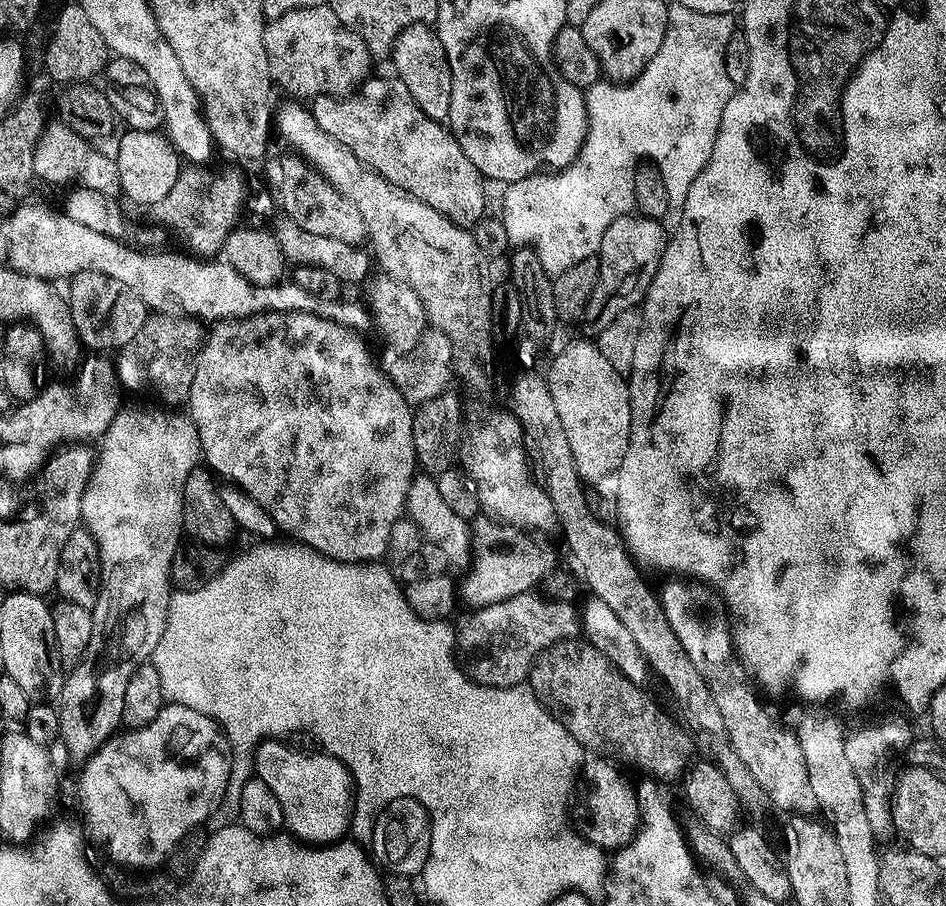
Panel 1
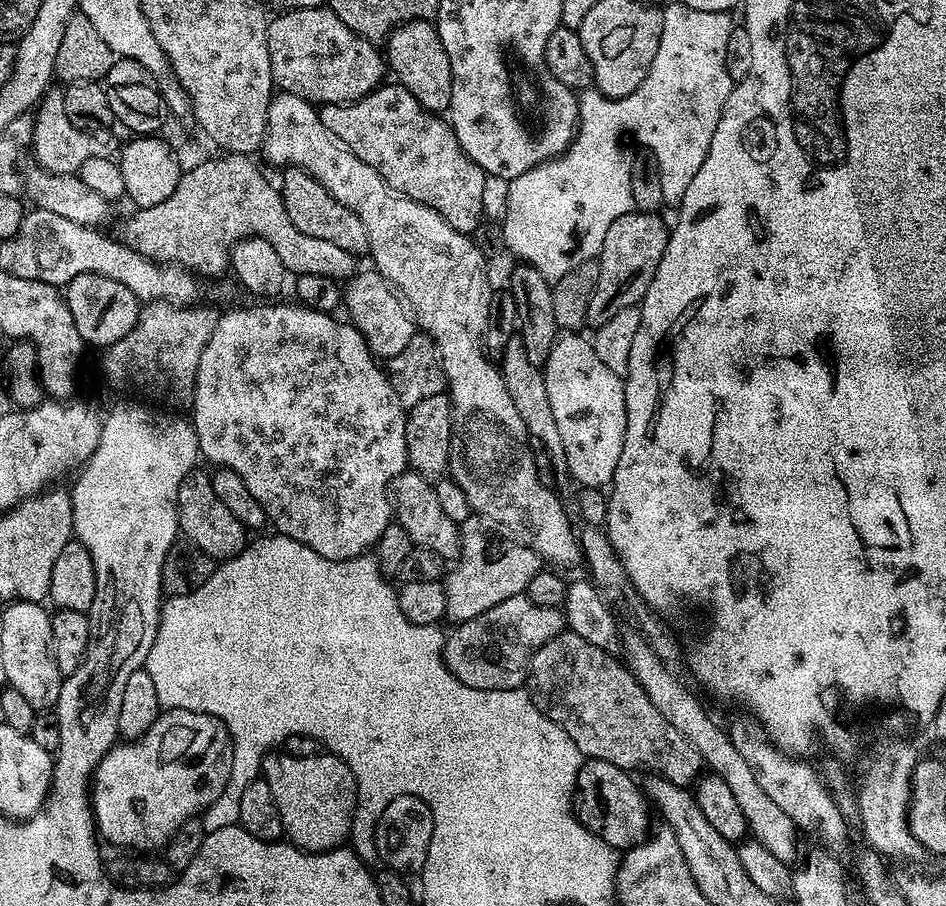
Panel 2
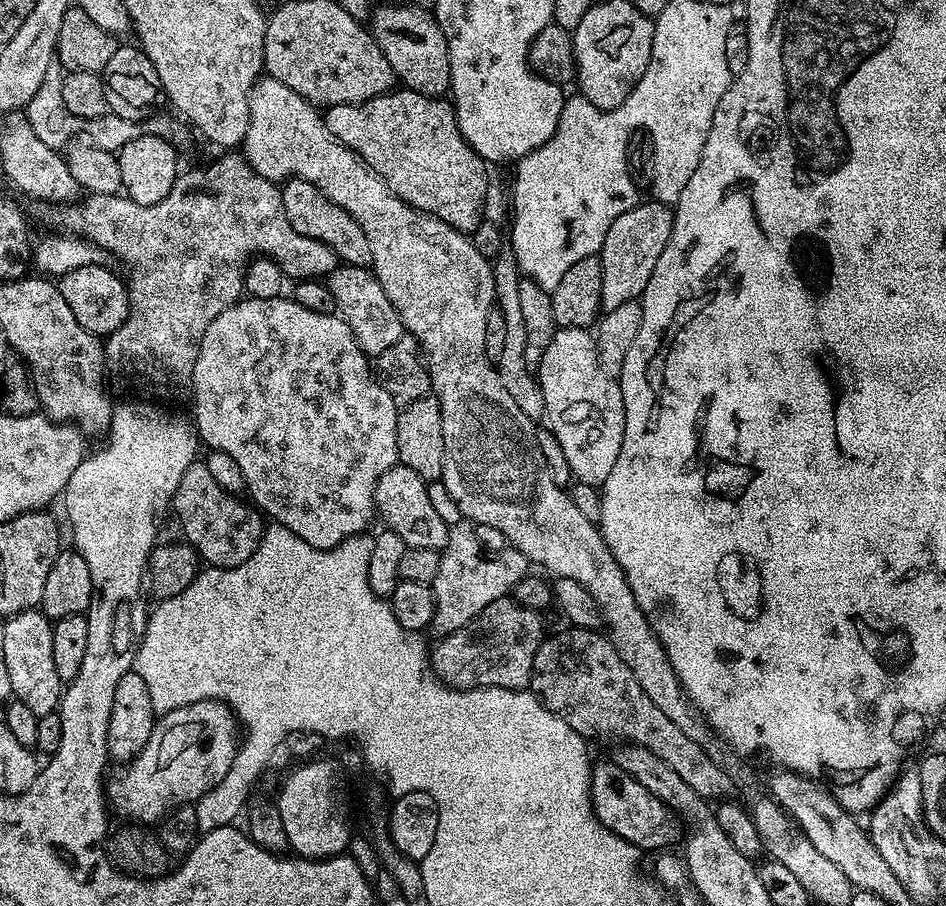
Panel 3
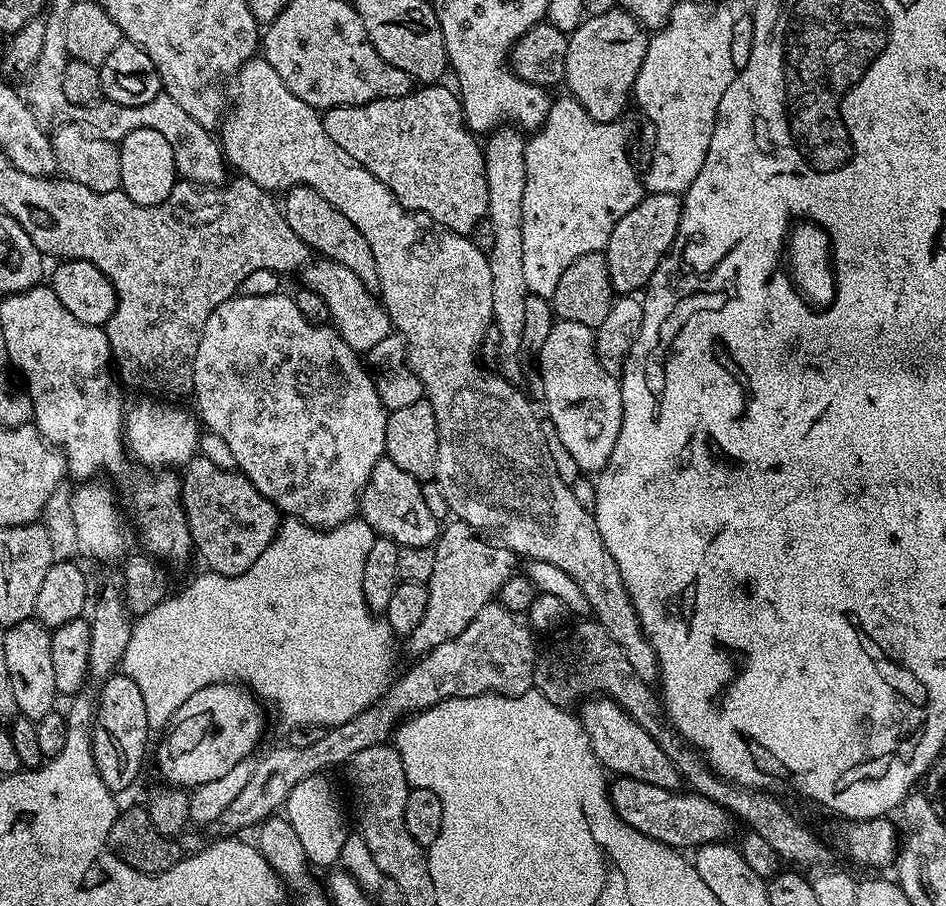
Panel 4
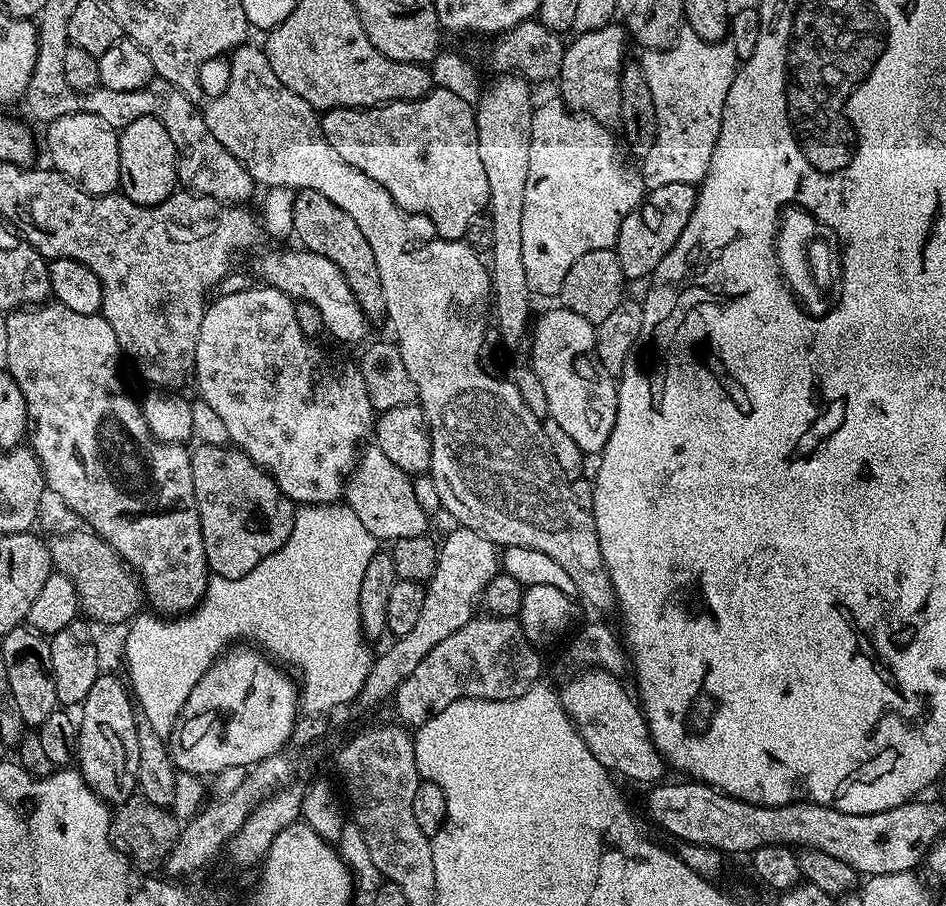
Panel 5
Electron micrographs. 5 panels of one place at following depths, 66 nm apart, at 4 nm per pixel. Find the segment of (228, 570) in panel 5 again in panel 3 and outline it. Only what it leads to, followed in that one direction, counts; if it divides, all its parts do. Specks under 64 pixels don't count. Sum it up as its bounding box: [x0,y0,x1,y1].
[170,462,266,568]

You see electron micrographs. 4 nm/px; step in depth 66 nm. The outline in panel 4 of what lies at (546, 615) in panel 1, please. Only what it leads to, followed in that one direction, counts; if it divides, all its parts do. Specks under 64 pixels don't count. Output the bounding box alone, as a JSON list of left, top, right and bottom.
[218,602,538,834]

